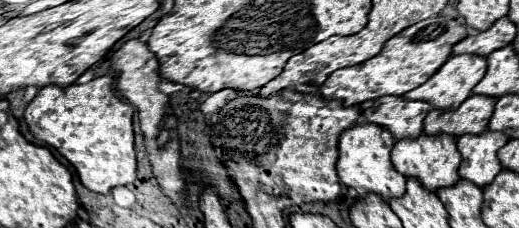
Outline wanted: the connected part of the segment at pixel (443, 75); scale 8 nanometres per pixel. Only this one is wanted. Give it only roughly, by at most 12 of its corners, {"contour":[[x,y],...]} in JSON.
{"contour":[[451,56],[405,100],[457,110],[485,72],[481,56]]}

